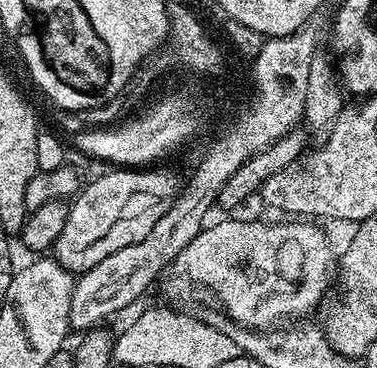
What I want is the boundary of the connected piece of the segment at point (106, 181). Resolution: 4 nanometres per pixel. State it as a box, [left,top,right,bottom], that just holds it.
[52,168,180,274]

